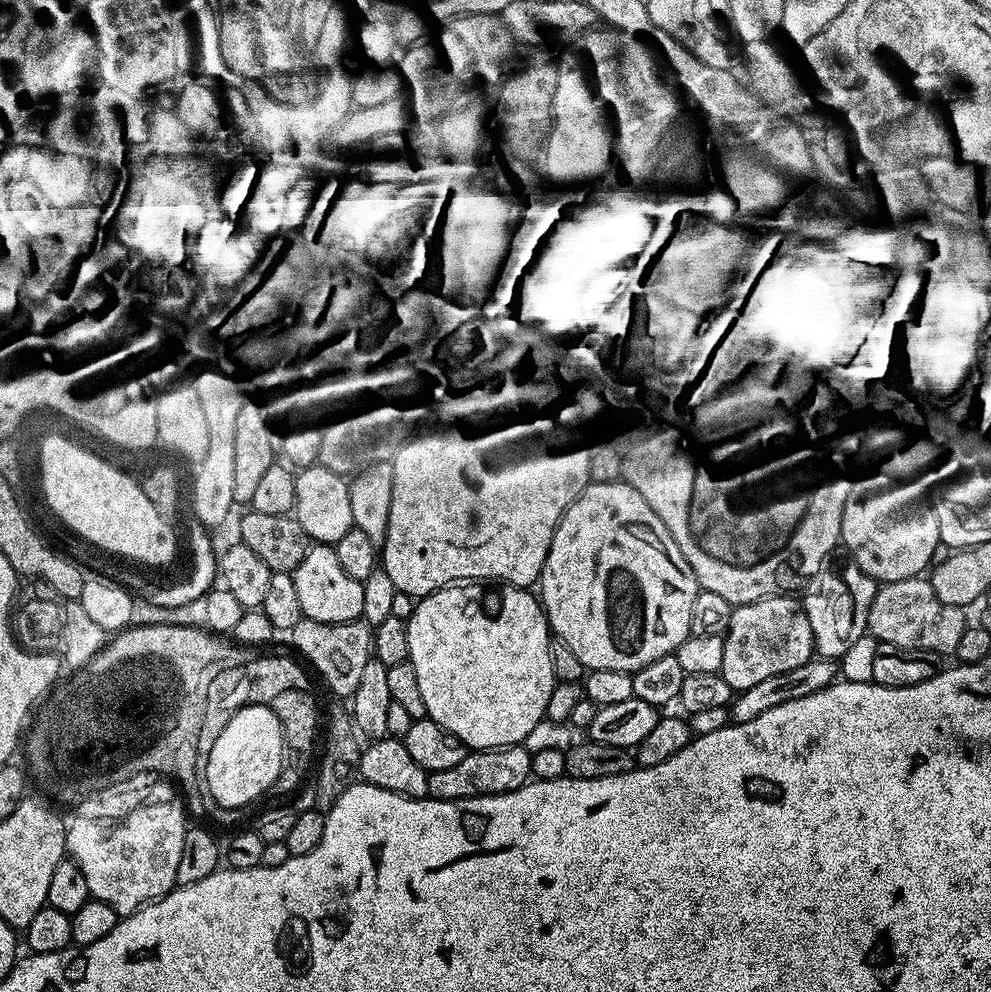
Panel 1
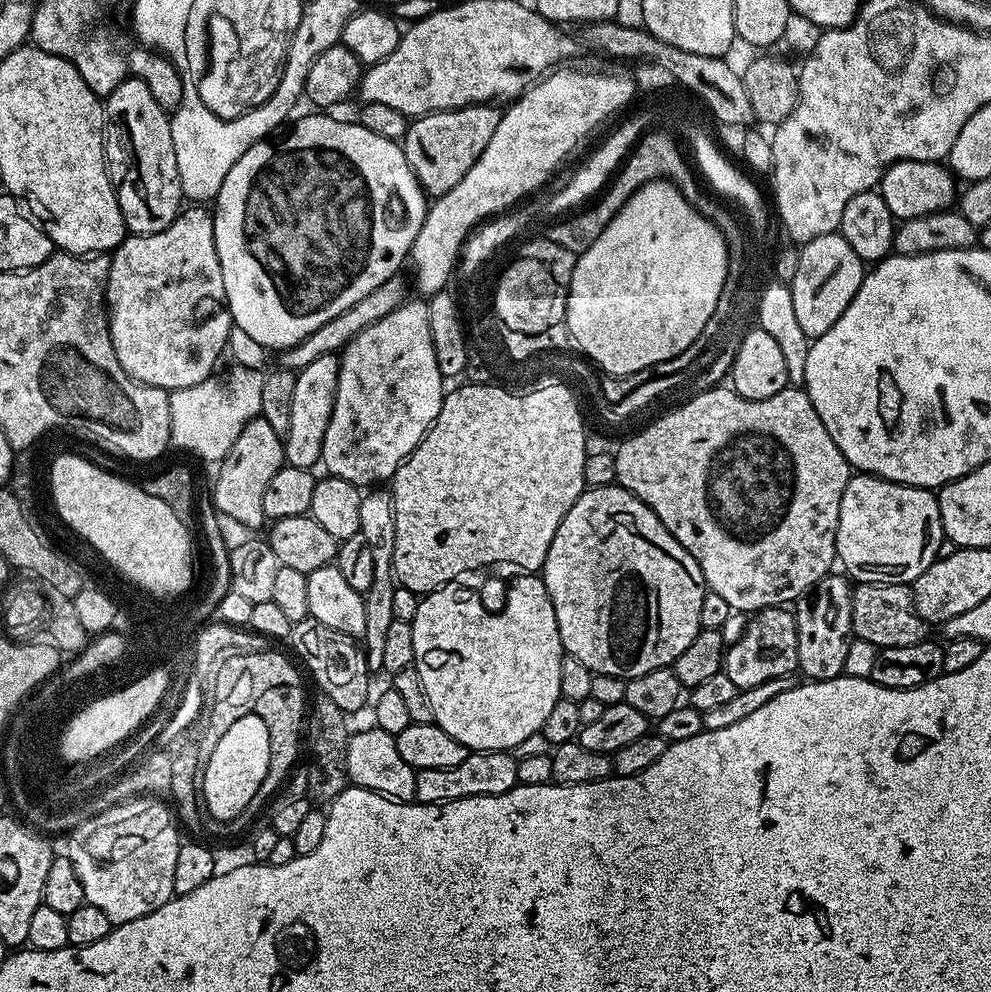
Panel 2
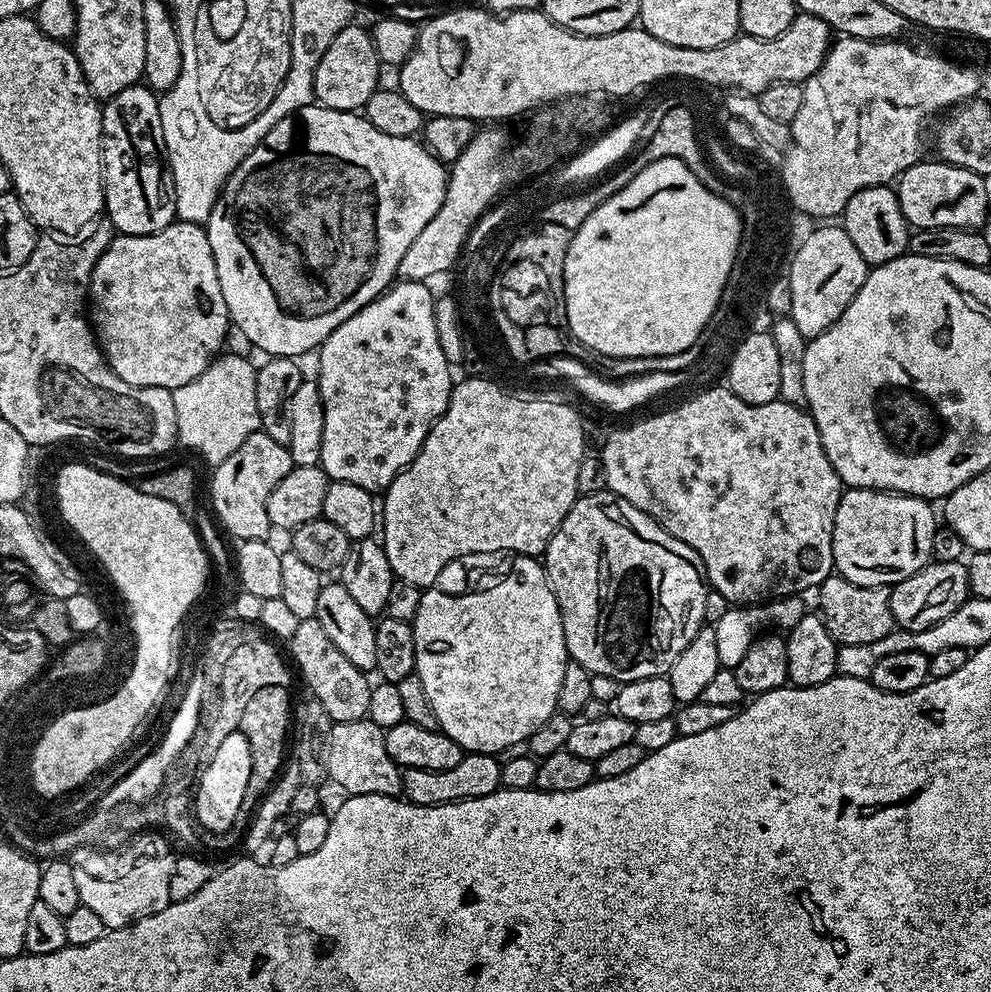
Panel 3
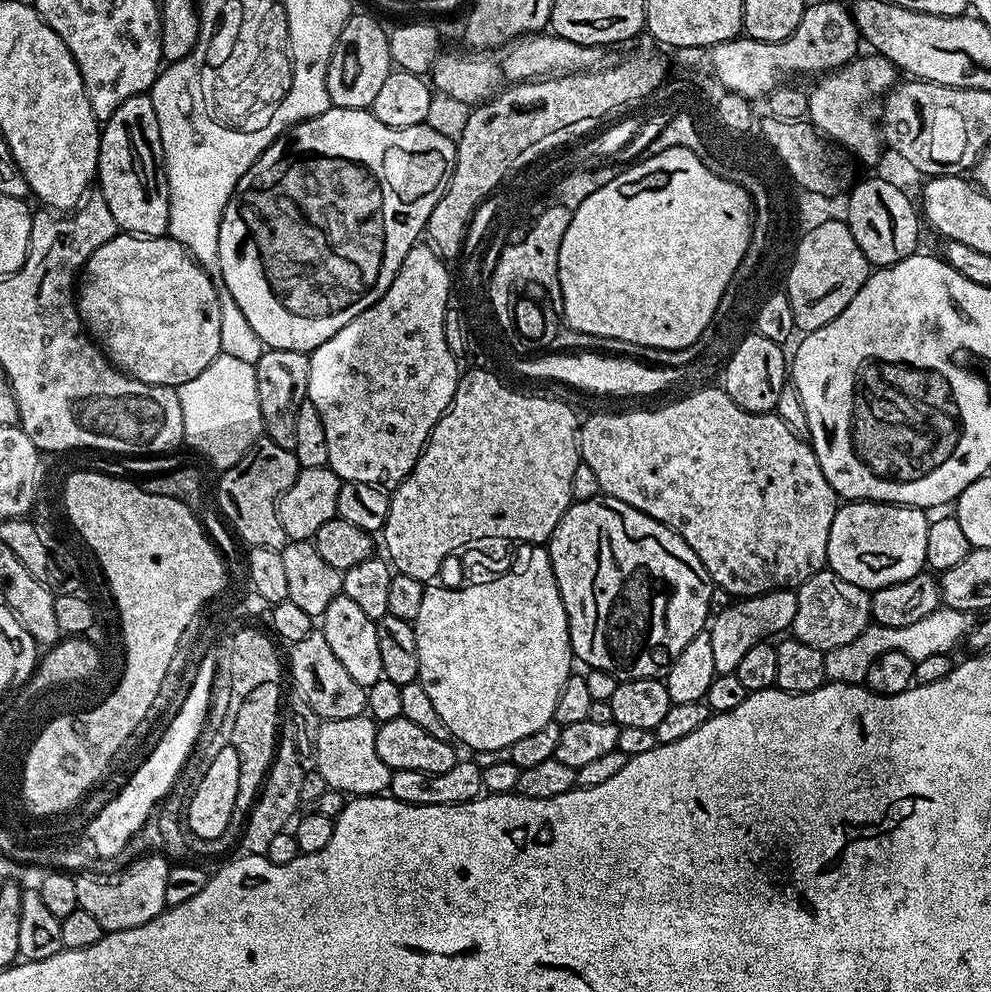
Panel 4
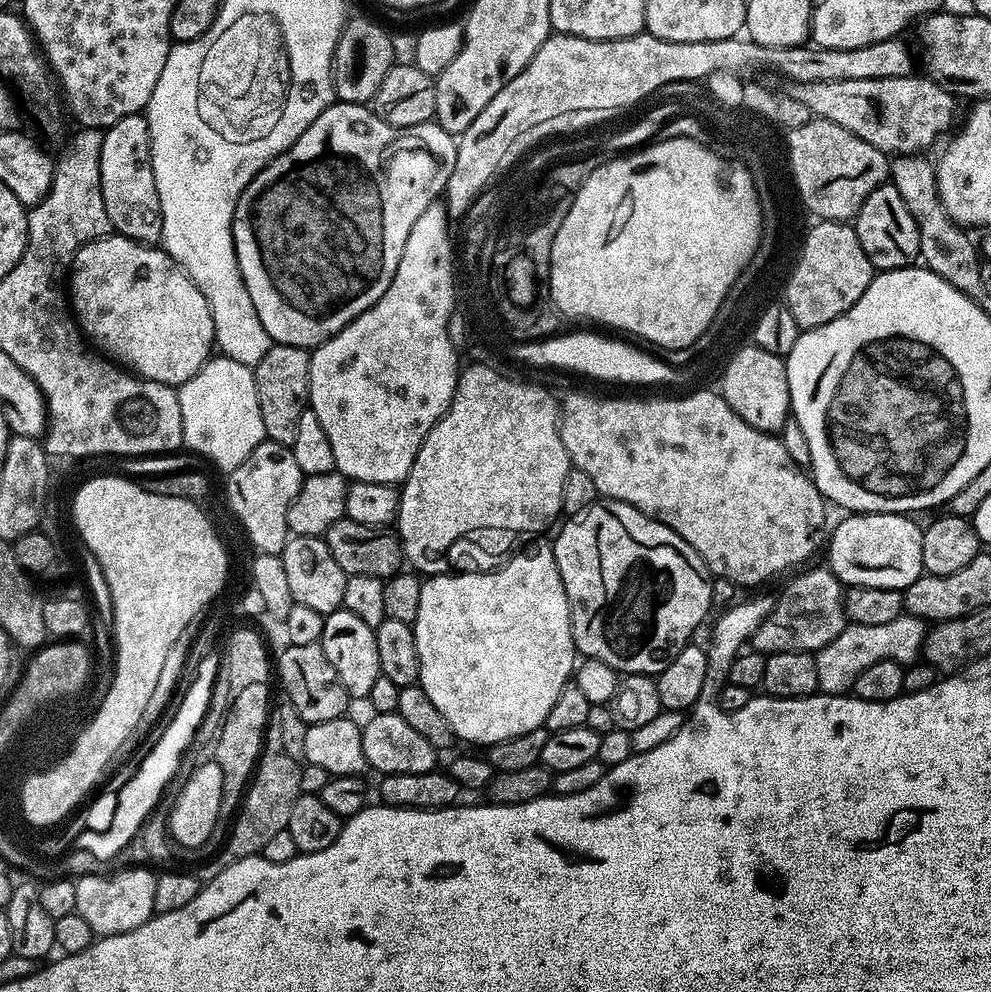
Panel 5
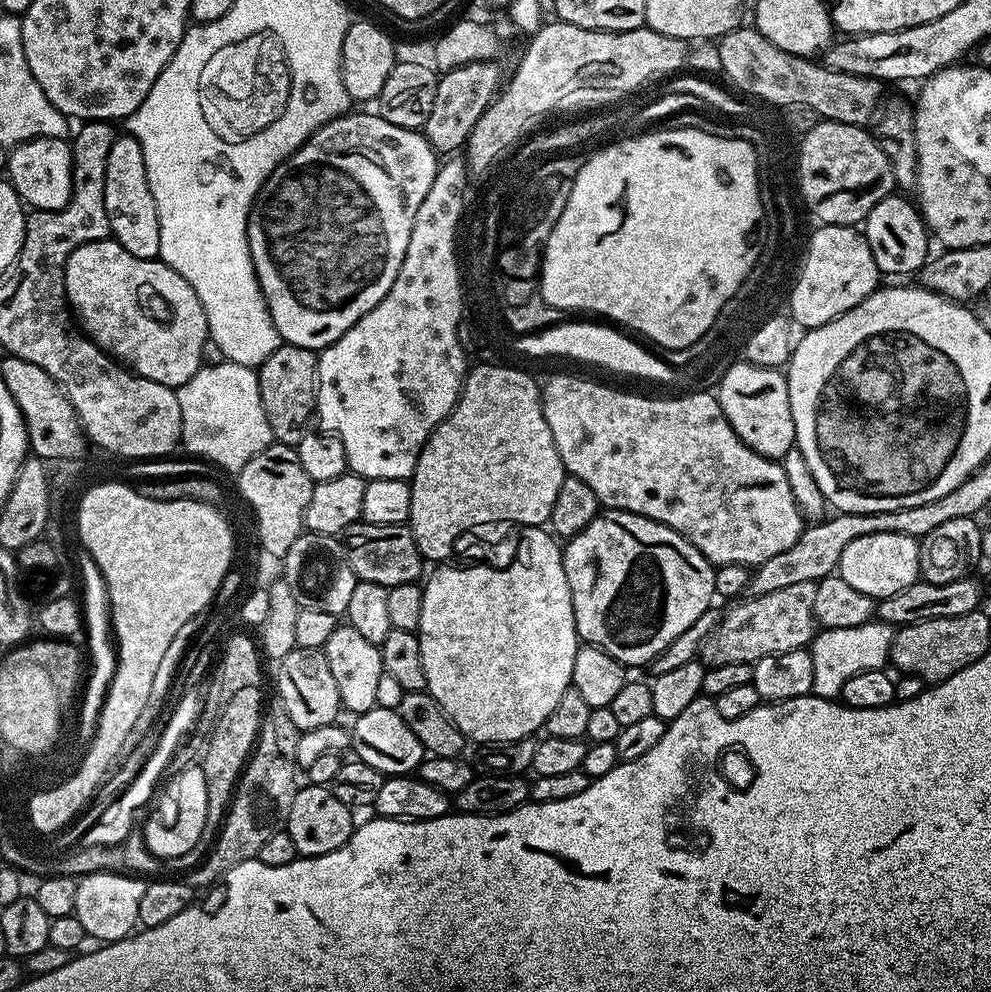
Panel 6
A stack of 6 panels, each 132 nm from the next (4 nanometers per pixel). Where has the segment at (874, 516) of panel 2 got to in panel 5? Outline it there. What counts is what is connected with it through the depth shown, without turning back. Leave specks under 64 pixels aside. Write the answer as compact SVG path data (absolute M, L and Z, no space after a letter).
M870 512L867 514L856 514L852 520L844 520L836 528L832 536L832 545L828 548L827 567L836 575L836 579L844 586L855 586L858 588L890 588L903 590L919 578L924 572L922 562L922 531L921 525L915 524L915 519L904 514L894 512Z

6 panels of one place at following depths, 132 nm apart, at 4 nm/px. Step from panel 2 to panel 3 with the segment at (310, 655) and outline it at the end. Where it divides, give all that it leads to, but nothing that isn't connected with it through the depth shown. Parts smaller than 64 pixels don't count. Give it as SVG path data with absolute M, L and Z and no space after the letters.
M310 619L310 620L302 620L300 625L298 626L298 630L294 630L294 634L292 635L292 639L290 641L290 647L292 647L292 660L291 663L294 665L296 663L296 668L300 671L300 676L304 679L304 684L309 688L311 699L317 700L318 702L322 702L322 710L326 710L326 714L328 717L333 720L337 724L341 724L342 722L354 722L355 720L363 720L367 717L368 707L370 706L370 690L372 689L372 684L370 680L367 680L365 673L358 667L354 666L354 662L350 662L350 658L346 658L346 654L342 654L342 650L338 650L338 646L334 646L334 642L330 642L330 634L326 634L326 630L322 627L322 622L318 619Z

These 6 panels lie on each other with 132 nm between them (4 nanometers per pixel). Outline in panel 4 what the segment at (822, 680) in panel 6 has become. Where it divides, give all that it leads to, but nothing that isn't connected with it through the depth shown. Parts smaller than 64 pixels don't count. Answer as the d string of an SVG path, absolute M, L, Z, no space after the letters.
M936 608L934 614L926 614L918 622L911 626L886 626L885 624L869 623L858 638L854 638L844 646L835 646L834 649L824 653L826 662L826 674L828 680L834 684L858 684L863 685L866 678L866 670L874 663L874 658L886 654L890 650L898 650L906 654L911 660L920 661L931 655L949 655L959 644L965 643L966 637L974 627L973 613L945 608Z

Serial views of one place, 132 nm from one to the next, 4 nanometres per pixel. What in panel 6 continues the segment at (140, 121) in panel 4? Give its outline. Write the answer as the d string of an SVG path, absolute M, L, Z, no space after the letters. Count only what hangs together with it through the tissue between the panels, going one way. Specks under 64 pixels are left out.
M127 134L117 135L110 155L106 158L106 218L109 220L109 233L114 239L134 255L135 258L157 259L160 255L160 223L154 198L150 194L150 182L146 178L146 158L142 158L142 146Z

